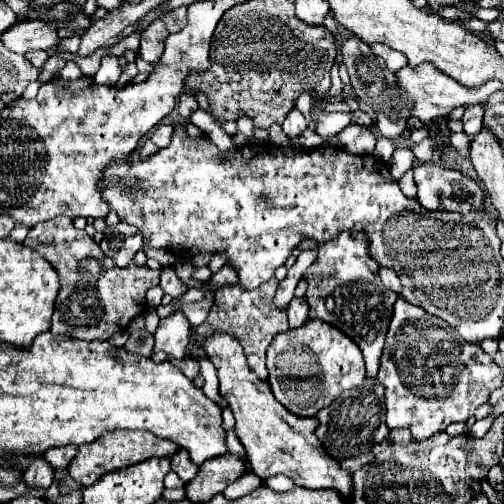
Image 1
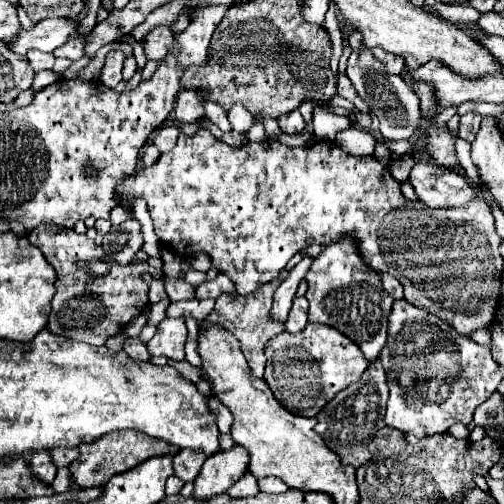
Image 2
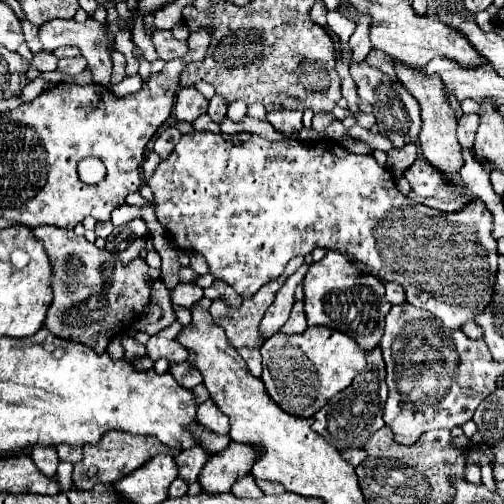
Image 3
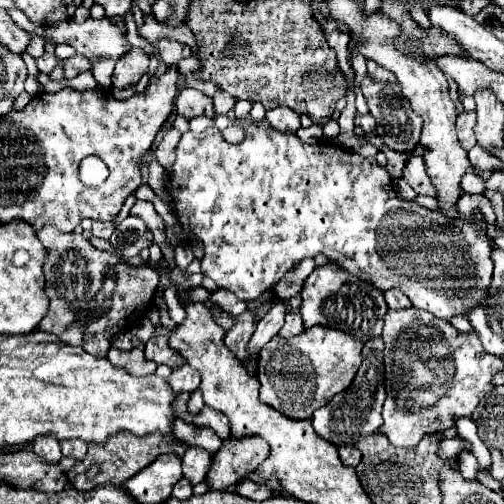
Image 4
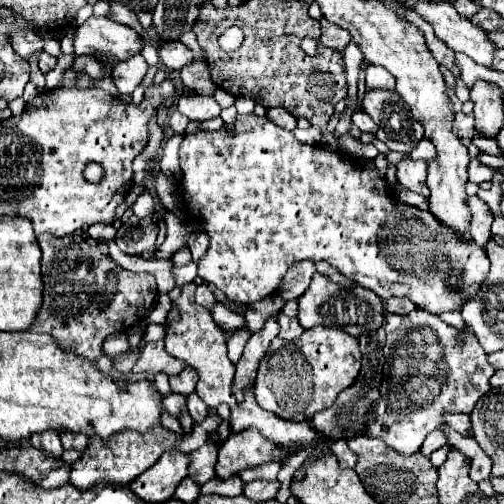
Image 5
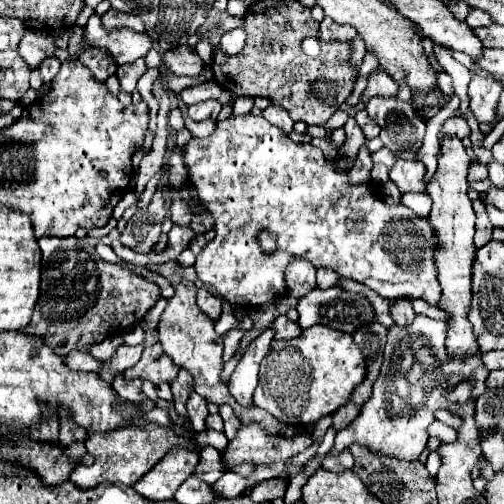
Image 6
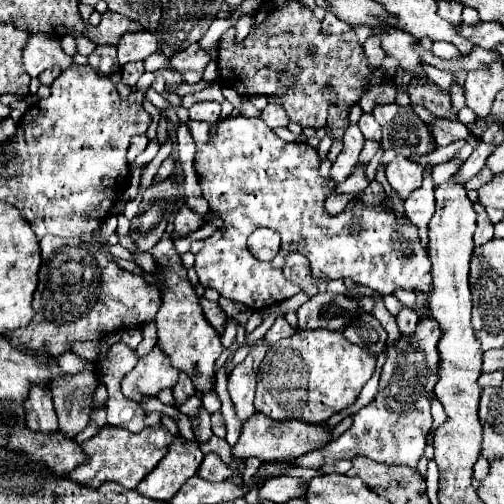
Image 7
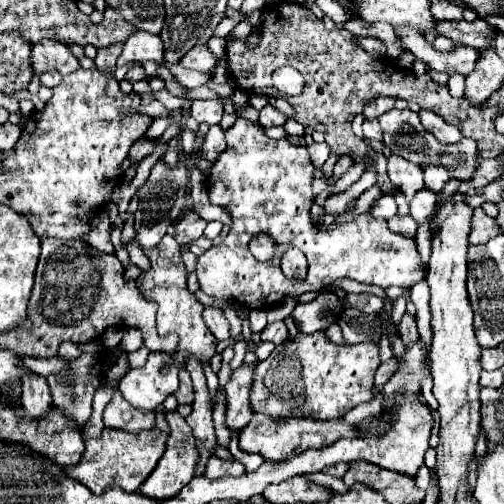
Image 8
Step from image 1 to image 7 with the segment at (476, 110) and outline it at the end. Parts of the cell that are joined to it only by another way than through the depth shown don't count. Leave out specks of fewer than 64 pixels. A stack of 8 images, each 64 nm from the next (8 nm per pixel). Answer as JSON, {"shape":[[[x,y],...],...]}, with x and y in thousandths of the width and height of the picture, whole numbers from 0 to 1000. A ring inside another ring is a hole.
{"shape":[[[857,234],[853,242],[845,242],[849,250],[857,250],[857,266],[869,290],[889,290],[905,278],[921,278],[929,274],[929,254],[917,242],[897,242],[897,238],[881,238],[881,234]]]}

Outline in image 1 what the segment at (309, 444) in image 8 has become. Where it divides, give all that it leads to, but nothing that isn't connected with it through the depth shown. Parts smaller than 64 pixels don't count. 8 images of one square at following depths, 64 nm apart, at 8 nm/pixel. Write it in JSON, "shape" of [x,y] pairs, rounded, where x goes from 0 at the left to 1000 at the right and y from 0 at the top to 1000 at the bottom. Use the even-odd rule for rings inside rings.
{"shape":[[[448,897],[401,921],[393,940],[369,960],[369,988],[381,996],[413,996],[421,984],[444,976],[452,960],[488,937],[488,917],[468,901]]]}

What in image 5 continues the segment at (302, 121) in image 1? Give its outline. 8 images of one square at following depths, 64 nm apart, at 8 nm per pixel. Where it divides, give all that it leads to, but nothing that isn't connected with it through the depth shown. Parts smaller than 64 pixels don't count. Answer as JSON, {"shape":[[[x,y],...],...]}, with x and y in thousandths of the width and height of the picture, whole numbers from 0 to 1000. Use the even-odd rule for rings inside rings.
{"shape":[[[532,214],[528,218],[528,234],[540,238],[544,246],[552,246],[563,258],[579,262],[587,254],[587,234],[567,214]]]}

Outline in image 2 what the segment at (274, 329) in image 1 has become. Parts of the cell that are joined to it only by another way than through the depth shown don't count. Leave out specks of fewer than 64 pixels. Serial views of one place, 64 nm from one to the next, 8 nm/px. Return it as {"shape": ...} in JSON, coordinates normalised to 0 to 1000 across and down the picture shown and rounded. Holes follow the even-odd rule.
{"shape":[[[548,552],[548,556],[540,556],[540,560],[524,563],[524,567],[516,567],[508,579],[500,579],[500,583],[492,583],[492,587],[440,583],[440,587],[429,595],[425,615],[417,619],[413,639],[409,639],[409,643],[433,643],[433,647],[440,647],[440,651],[448,651],[452,659],[460,659],[460,663],[472,671],[476,690],[480,690],[480,698],[484,698],[484,706],[488,706],[488,718],[492,718],[492,726],[496,726],[496,734],[500,734],[504,746],[524,742],[524,726],[528,726],[524,687],[528,687],[528,679],[532,679],[540,667],[563,659],[563,643],[560,643],[560,639],[536,635],[540,583],[544,583],[548,571],[556,567],[556,560],[560,560],[560,556]]]}

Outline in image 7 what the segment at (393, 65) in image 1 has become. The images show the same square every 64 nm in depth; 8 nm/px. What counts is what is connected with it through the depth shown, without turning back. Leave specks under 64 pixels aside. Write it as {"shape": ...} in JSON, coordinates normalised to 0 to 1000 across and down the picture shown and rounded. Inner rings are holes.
{"shape":[[[770,163],[758,171],[738,171],[714,198],[714,214],[734,226],[738,214],[746,214],[746,206],[778,206],[786,194],[786,175]]]}

